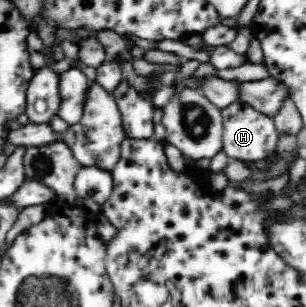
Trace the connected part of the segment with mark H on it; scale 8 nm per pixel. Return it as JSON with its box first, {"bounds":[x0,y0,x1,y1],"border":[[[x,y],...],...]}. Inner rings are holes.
{"bounds":[221,101,278,165],"border":[[[234,101],[228,107],[221,109],[223,117],[222,151],[232,160],[240,160],[247,165],[256,165],[265,161],[272,154],[277,153],[278,131],[274,126],[273,118],[252,106]]]}

